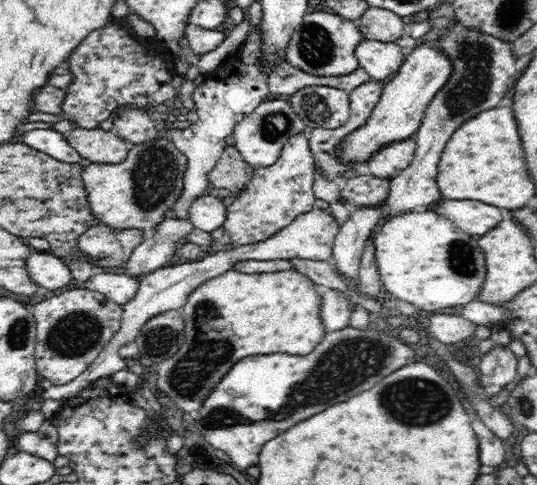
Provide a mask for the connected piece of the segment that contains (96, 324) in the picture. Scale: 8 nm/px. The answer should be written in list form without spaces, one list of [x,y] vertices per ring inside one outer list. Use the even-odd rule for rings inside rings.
[[[75,288],[60,295],[29,307],[36,323],[35,361],[36,370],[41,377],[47,377],[52,385],[65,385],[77,379],[105,349],[107,343],[119,331],[123,306],[104,299],[101,293],[93,289]]]

